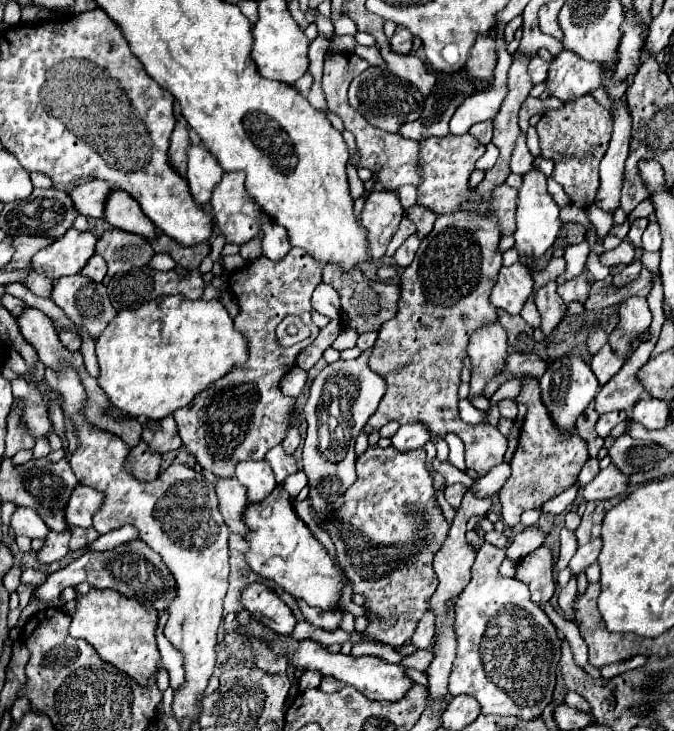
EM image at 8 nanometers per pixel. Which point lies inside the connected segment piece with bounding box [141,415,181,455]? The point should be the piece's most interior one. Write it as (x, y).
(167, 440)

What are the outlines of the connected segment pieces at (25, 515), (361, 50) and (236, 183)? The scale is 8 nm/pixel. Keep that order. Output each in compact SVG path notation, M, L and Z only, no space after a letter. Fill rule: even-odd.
M17 507L13 513L13 529L15 535L25 535L29 539L45 539L49 533L45 521L29 507Z
M357 45L353 53L357 53L359 57L363 57L369 65L379 65L379 67L385 65L385 61L383 61L383 57L381 57L381 53L379 53L377 47L361 47L361 45Z
M233 171L233 173L225 173L223 175L221 183L215 187L213 197L211 197L211 211L215 215L217 227L227 237L227 243L235 243L235 245L243 245L243 243L251 241L253 237L257 237L261 225L269 219L259 209L259 205L249 197L249 193L245 189L245 177L239 171Z

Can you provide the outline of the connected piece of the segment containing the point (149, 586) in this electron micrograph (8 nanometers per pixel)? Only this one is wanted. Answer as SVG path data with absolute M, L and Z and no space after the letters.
M139 539L123 543L111 551L85 551L77 561L73 561L65 569L51 573L47 581L35 589L35 595L43 601L51 601L57 599L65 587L73 587L83 581L87 581L95 589L113 589L157 611L169 609L171 601L175 599L175 577L171 577L171 571L167 569L167 565L163 565L159 553L155 553L149 545Z

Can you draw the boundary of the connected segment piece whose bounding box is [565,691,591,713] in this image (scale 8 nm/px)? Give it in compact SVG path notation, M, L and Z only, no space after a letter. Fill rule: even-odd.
M573 691L565 695L565 705L569 705L569 707L575 707L575 709L579 709L579 711L583 711L583 713L589 713L589 711L591 711L591 707L587 705L587 701L585 701L581 695L573 693Z

